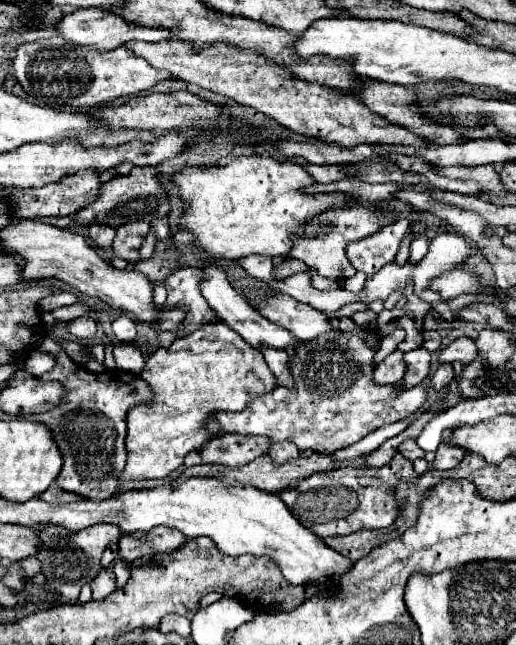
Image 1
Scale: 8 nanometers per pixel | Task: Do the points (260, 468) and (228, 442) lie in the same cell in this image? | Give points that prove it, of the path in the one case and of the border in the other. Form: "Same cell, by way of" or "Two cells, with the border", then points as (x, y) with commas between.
Two cells, with the border (224, 466), (229, 467), (229, 469), (240, 469), (242, 466), (252, 463), (252, 460), (263, 457), (263, 455), (268, 453)

